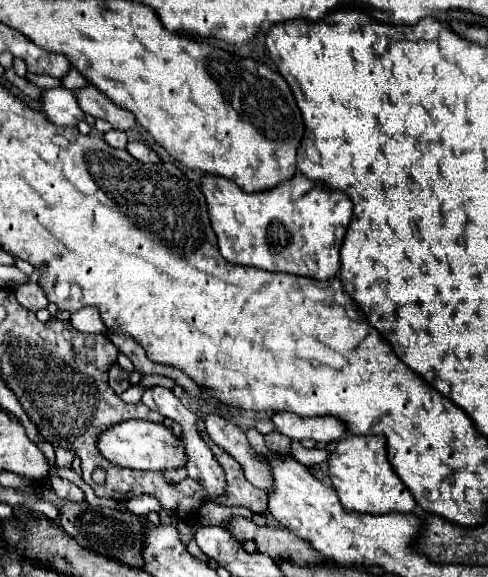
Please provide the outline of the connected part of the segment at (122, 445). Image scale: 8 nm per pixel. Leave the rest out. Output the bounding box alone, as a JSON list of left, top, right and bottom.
[96,419,184,471]

